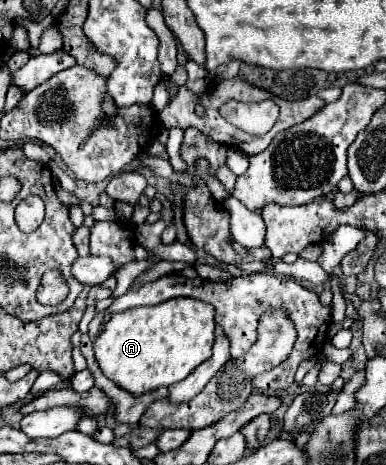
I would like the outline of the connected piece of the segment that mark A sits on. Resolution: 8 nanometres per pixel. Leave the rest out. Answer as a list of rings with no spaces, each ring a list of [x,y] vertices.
[[[173,298],[157,306],[137,306],[121,314],[113,314],[105,324],[105,332],[95,340],[95,358],[103,374],[131,394],[151,392],[159,386],[171,386],[187,378],[201,362],[211,356],[215,344],[215,308],[195,298]]]

